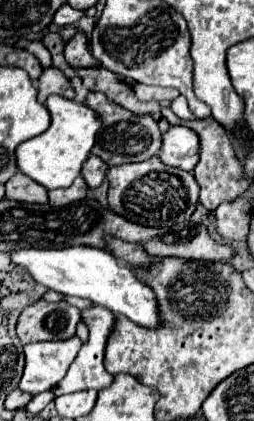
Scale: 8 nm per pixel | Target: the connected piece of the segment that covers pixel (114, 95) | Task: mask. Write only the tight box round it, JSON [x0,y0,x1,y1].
[77,66,169,132]

